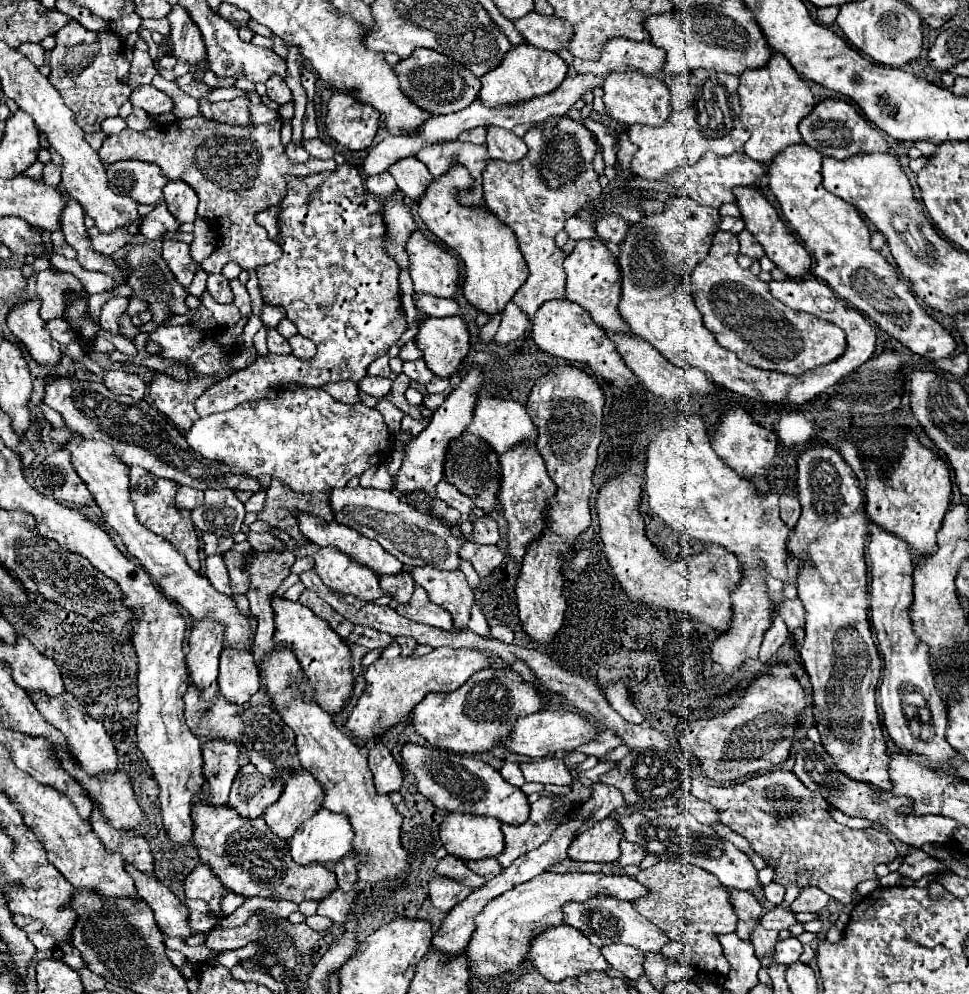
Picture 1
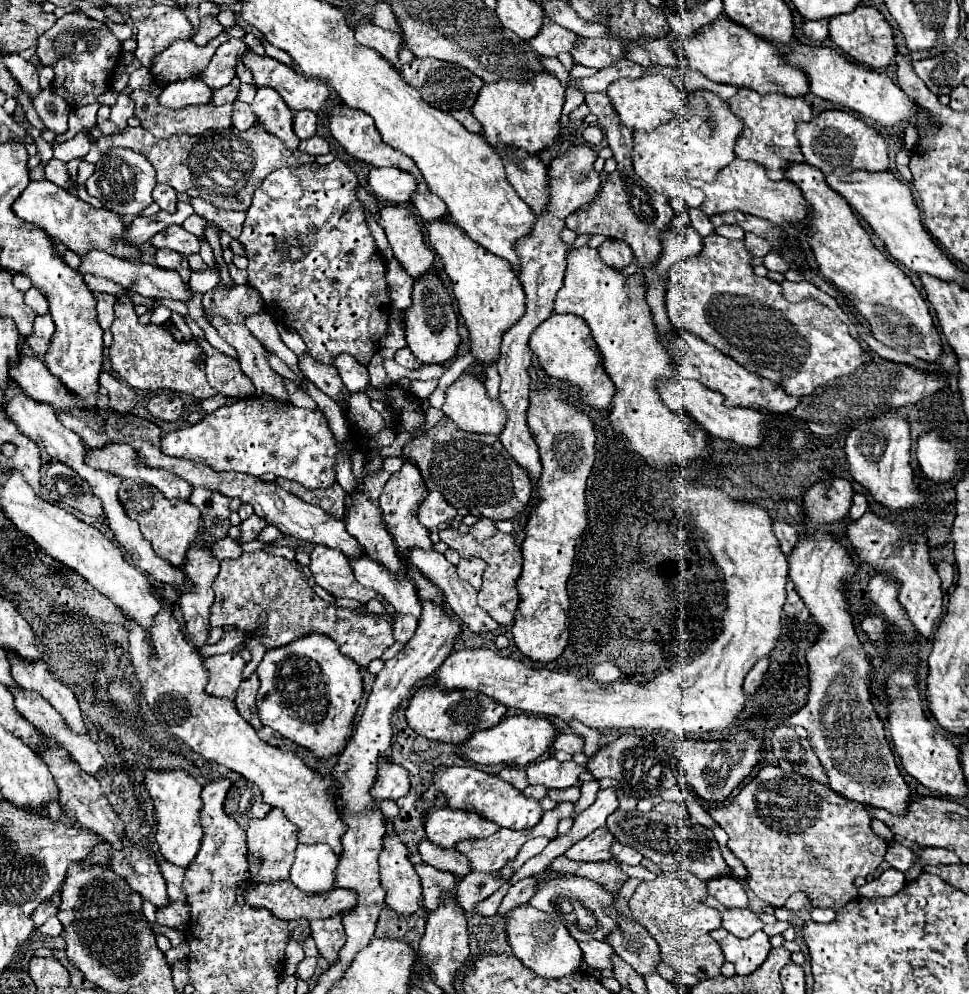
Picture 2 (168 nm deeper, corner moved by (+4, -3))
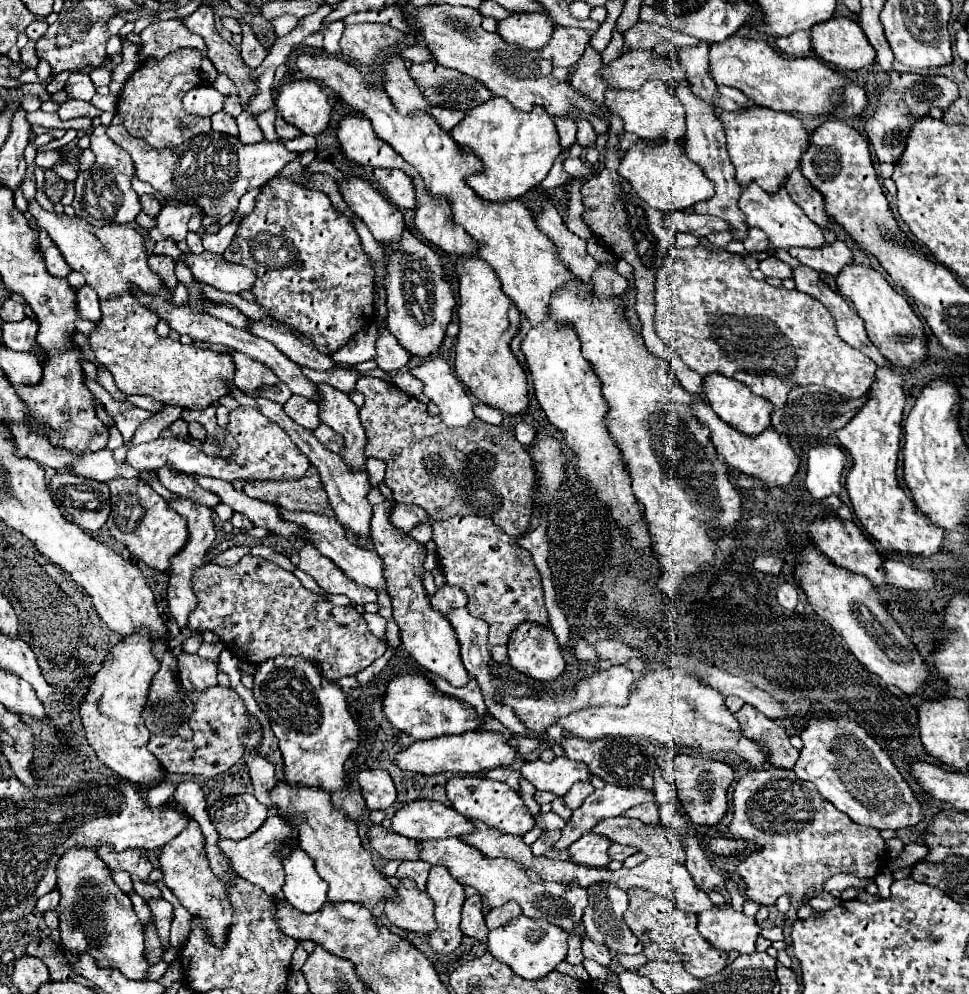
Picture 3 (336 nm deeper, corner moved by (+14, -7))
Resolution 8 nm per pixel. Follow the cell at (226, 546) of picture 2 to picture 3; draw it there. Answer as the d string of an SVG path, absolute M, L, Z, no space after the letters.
M234 546L234 548L218 554L218 556L214 558L214 562L220 564L220 566L234 566L234 564L236 564L242 556L246 556L246 554L250 554L250 548L248 548L248 546Z

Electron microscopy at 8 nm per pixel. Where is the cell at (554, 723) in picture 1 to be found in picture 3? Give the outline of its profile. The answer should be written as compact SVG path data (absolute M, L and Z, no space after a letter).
M474 730L458 736L440 736L432 740L416 740L406 750L394 756L396 766L404 772L418 772L424 776L440 774L440 772L456 772L456 774L476 774L480 770L492 770L498 766L510 766L516 758L516 750L508 746L508 740L498 732L482 732Z

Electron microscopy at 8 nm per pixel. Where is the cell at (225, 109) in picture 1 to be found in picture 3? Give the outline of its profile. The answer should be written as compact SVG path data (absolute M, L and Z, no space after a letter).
M183 48L172 52L172 56L166 56L164 60L148 60L148 64L138 66L118 94L116 106L122 124L132 136L142 138L154 148L176 148L196 134L211 131L209 117L190 115L182 108L184 92L204 84L200 76L200 60L200 52L196 49Z

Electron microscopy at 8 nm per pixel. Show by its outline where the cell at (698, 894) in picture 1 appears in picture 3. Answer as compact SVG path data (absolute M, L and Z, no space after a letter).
M630 888L630 906L624 912L624 922L632 930L632 934L644 944L644 956L648 960L662 960L662 962L680 962L686 972L690 972L696 978L706 978L710 974L720 972L726 966L728 954L720 952L718 948L712 948L708 940L704 940L698 932L698 920L696 914L682 912L674 908L668 898L654 894L650 890Z

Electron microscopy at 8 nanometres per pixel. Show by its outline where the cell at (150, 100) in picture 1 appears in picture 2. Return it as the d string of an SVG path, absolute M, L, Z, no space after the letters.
M200 78L166 84L158 96L164 108L174 108L174 110L186 108L190 104L204 104L210 102L210 98L212 98L212 90Z

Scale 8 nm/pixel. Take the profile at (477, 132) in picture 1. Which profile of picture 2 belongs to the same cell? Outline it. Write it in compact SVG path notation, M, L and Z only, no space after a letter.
M456 110L456 112L450 112L464 128L468 128L470 132L474 132L474 134L480 134L482 132L482 126L478 124L478 120L472 116L472 112L470 110Z

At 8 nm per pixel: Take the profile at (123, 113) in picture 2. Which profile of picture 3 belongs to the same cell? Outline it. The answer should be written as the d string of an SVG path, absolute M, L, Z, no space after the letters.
M98 126L92 134L92 152L96 156L96 162L90 170L80 172L76 180L76 194L72 208L76 210L76 216L86 220L92 226L104 226L104 224L128 224L132 222L140 208L138 194L132 190L132 176L134 176L134 162L126 150L116 146L106 136L106 126Z

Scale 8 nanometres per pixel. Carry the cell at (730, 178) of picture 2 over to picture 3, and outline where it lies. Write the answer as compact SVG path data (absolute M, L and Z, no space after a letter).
M750 184L748 188L742 190L740 210L746 214L746 222L750 226L756 226L756 228L764 230L770 238L770 244L776 246L776 248L792 248L792 246L822 248L822 246L828 244L824 230L818 224L814 224L802 212L802 208L796 202L792 202L792 198L788 196L784 186L776 194L768 194L768 192L762 192L762 188L758 184Z

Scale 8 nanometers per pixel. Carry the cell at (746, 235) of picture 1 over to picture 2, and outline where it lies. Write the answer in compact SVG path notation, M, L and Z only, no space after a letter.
M748 232L744 236L744 244L746 244L746 250L752 256L766 256L772 250L772 246L770 246L768 240L764 240L764 238L756 236L756 234L748 234Z

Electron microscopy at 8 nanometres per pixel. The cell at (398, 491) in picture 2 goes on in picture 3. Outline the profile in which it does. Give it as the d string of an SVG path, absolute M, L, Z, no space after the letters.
M384 500L382 504L374 506L370 538L372 538L374 550L384 560L384 578L386 578L388 594L394 606L394 620L400 626L402 646L426 670L436 672L438 676L446 678L456 688L466 686L468 672L460 660L456 632L440 612L430 608L430 600L422 586L422 576L424 576L422 562L426 558L426 550L422 544L408 538L408 534L404 534L402 530L396 530L390 524L390 510L392 510L392 500Z

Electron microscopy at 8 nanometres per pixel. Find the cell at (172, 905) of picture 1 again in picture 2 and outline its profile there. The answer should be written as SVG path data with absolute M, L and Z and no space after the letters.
M130 844L122 850L110 850L110 868L122 876L134 892L152 902L156 908L162 908L170 902L160 868L146 850L134 848Z

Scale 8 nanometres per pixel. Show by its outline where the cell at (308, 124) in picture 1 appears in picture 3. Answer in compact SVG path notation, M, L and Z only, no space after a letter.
M276 118L276 132L278 132L278 136L280 136L284 142L286 142L286 140L292 140L292 138L296 138L296 136L302 134L298 128L294 128L292 124L288 124L288 122L280 120L280 118Z

